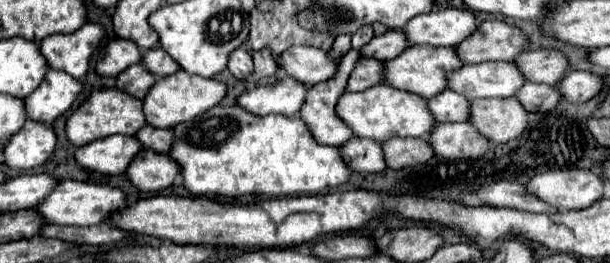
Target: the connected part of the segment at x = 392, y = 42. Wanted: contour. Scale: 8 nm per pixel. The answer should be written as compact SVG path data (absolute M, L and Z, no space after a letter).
M387 31L381 37L371 39L365 47L361 47L361 57L373 57L373 59L395 59L399 53L403 53L403 49L407 47L405 35L401 31Z

